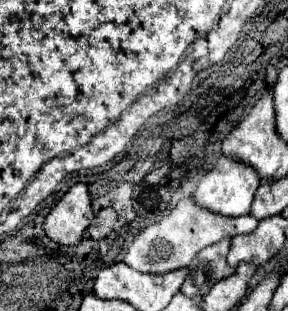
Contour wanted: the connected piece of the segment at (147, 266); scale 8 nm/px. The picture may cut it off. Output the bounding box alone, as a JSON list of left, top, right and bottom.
[124,196,258,274]

